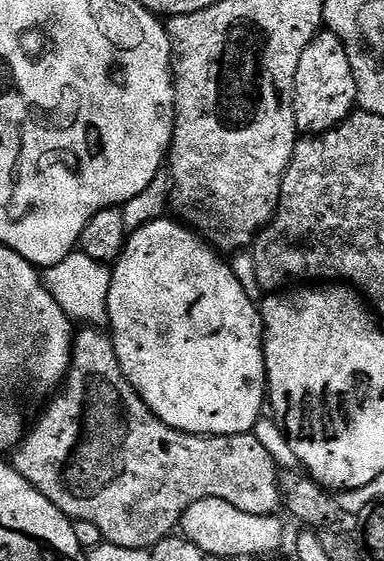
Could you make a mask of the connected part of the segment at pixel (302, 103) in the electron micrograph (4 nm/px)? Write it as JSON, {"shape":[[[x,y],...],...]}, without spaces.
{"shape":[[[319,32],[312,44],[304,48],[304,56],[300,56],[300,65],[296,67],[294,115],[299,135],[327,134],[354,113],[357,106],[357,84],[344,44],[334,34]]]}

